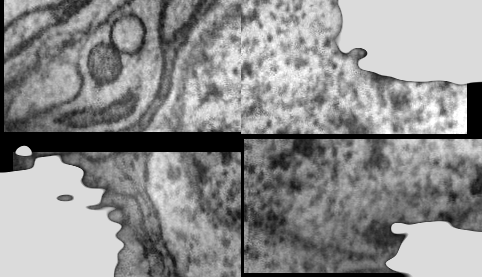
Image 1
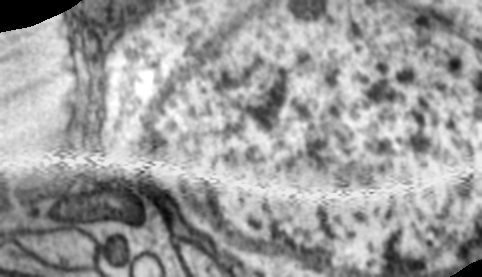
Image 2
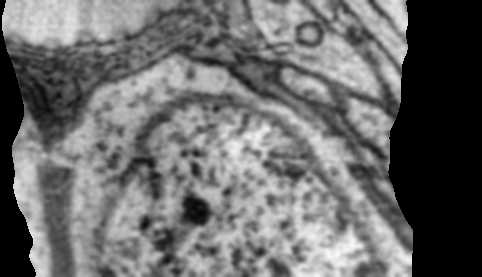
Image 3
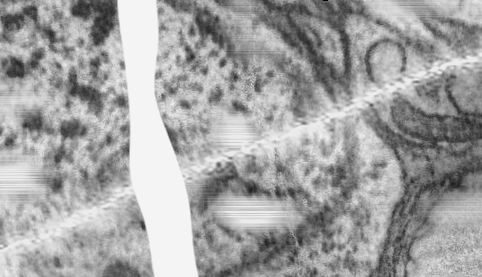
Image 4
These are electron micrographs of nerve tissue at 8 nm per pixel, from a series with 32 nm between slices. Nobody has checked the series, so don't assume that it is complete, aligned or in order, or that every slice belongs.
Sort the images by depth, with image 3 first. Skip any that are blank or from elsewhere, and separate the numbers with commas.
3, 2, 4, 1

